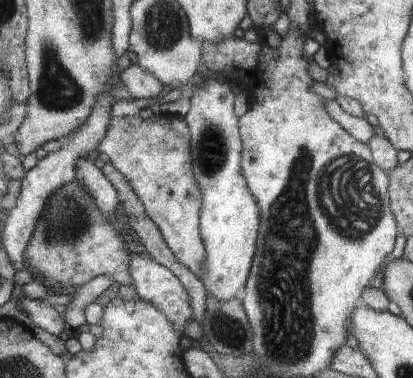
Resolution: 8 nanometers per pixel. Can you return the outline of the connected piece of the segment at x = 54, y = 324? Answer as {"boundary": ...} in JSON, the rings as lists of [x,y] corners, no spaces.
{"boundary":[[[22,298],[22,308],[34,322],[34,326],[39,326],[56,336],[62,336],[70,327],[70,324],[65,321],[59,312],[54,308],[54,304],[50,304],[43,300],[34,298]]]}

